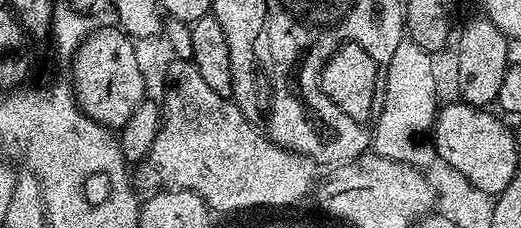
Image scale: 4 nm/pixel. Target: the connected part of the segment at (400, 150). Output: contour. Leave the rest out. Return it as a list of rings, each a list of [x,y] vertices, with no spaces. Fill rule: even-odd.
[[[408,37],[403,38],[400,45],[396,45],[392,61],[388,61],[384,68],[382,108],[374,121],[372,136],[373,154],[419,169],[427,169],[426,167],[436,163],[432,132],[440,100],[434,96],[438,91],[438,79],[434,76],[434,59],[435,56],[431,52],[420,49],[420,45],[416,45]]]

